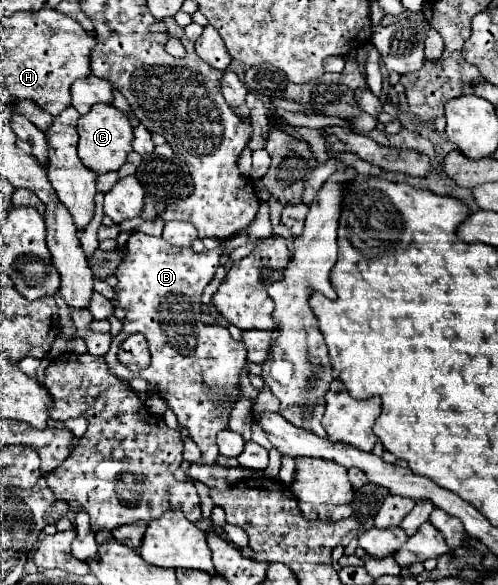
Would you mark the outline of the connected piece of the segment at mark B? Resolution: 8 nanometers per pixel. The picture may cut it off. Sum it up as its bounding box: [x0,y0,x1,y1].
[105,232,247,490]

